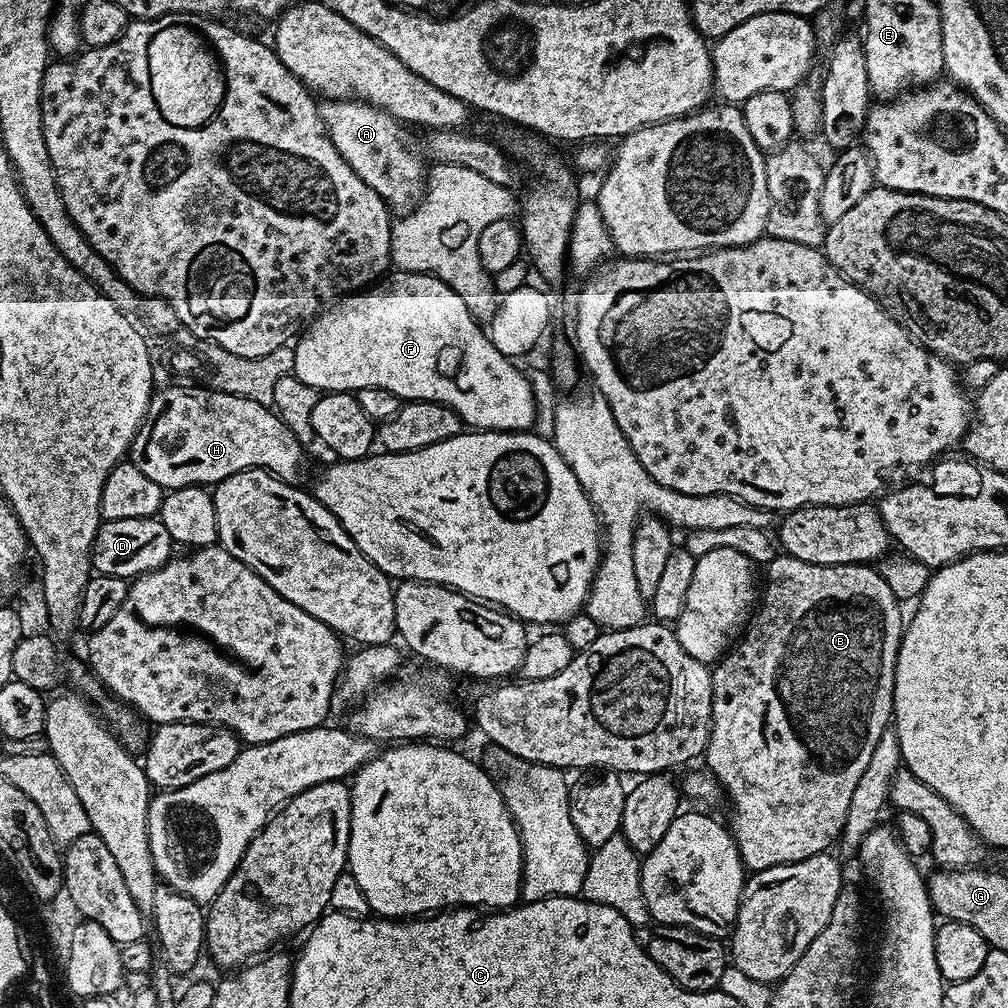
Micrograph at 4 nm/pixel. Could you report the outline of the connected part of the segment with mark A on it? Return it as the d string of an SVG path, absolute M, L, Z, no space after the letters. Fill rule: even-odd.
M325 99L319 105L320 117L338 154L378 194L393 213L412 211L426 191L426 160L412 145L412 136L401 121L389 112L365 104L363 100ZM324 103L324 104L323 104ZM408 131L408 132L407 132ZM420 156L421 157L420 157Z

